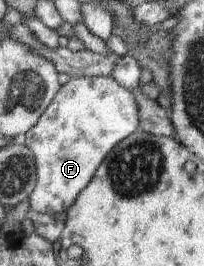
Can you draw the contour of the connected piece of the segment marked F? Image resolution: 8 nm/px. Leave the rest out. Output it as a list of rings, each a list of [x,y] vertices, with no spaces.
[[[98,76],[71,78],[67,84],[60,86],[59,91],[47,111],[39,118],[37,125],[26,134],[16,137],[25,144],[35,158],[37,166],[35,189],[29,196],[30,210],[40,215],[66,214],[85,190],[91,178],[97,172],[105,156],[119,144],[132,136],[139,128],[139,104],[131,90],[119,84],[112,77]]]

